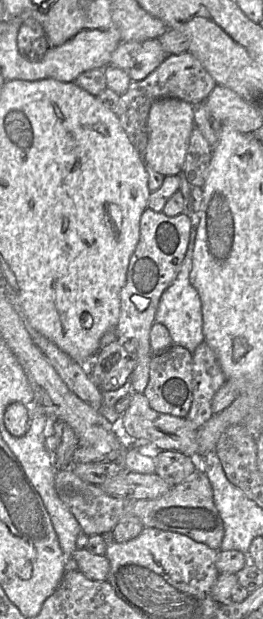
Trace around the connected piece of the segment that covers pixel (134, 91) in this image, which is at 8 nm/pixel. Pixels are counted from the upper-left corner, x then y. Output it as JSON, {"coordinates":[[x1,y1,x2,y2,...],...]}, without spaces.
{"coordinates":[[191,53,168,55,166,59,145,79,131,81,127,91,120,96,114,113,131,144,143,158,148,142,147,119,152,104,160,99,174,98,193,104,204,101,217,86,212,76]]}

